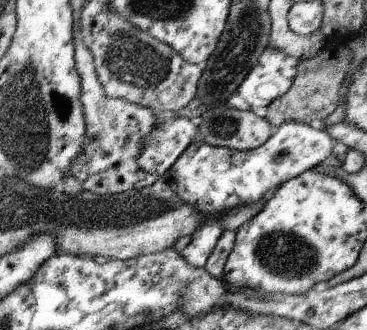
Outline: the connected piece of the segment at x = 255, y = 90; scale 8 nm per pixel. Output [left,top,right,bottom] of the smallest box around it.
[237,46,299,108]

